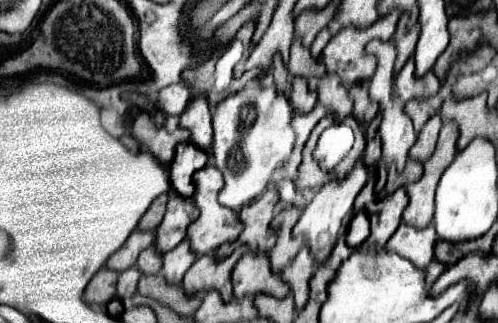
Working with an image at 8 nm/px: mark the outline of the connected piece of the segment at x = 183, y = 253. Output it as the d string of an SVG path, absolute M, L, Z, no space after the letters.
M183 240L177 248L163 254L161 274L165 276L165 280L169 280L169 284L181 284L185 272L193 266L195 260L197 256L189 250L189 242Z

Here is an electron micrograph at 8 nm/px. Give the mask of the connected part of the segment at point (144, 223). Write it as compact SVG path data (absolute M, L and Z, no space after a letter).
M161 194L157 200L153 200L151 208L141 218L141 224L137 224L137 230L155 230L163 220L165 204L167 204L167 194Z

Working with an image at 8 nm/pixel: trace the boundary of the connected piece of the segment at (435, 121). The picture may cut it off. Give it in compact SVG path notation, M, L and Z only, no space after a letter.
M435 114L421 130L417 142L413 144L413 148L409 150L409 158L413 160L419 160L419 162L425 162L433 150L435 150L435 144L437 144L437 136L439 136L439 130L441 130L441 118L439 114Z

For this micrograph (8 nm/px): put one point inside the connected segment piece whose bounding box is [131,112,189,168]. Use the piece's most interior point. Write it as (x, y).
(158, 141)

